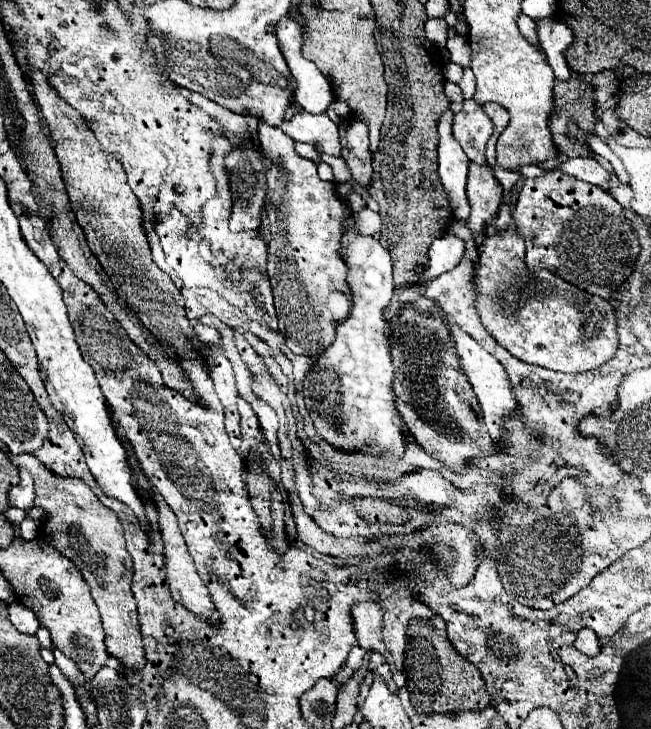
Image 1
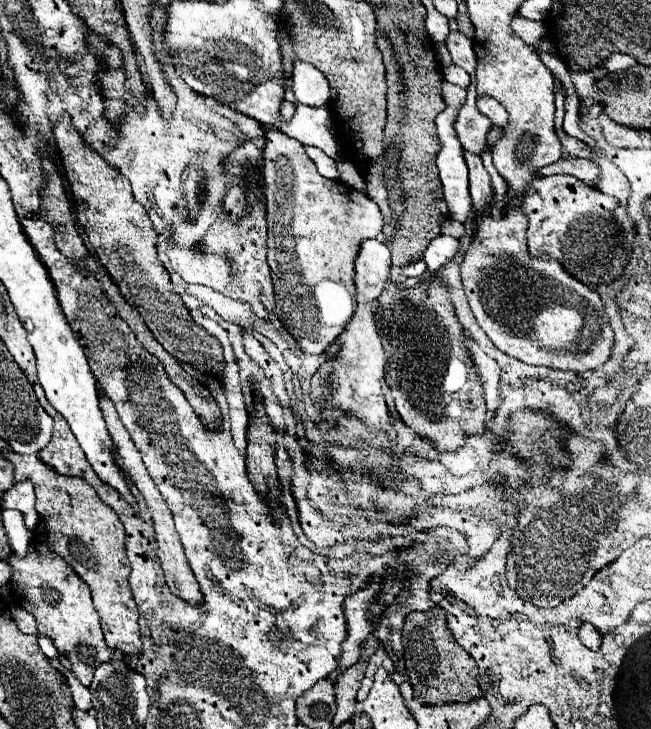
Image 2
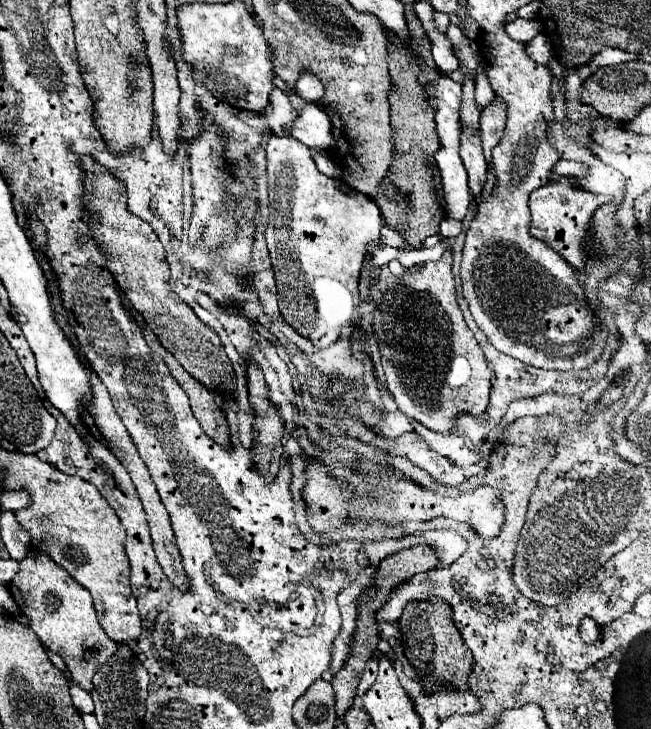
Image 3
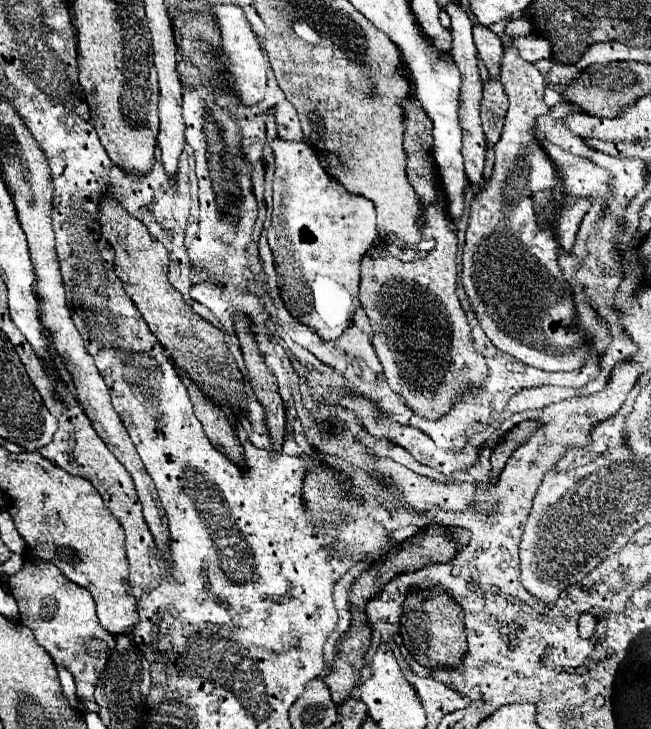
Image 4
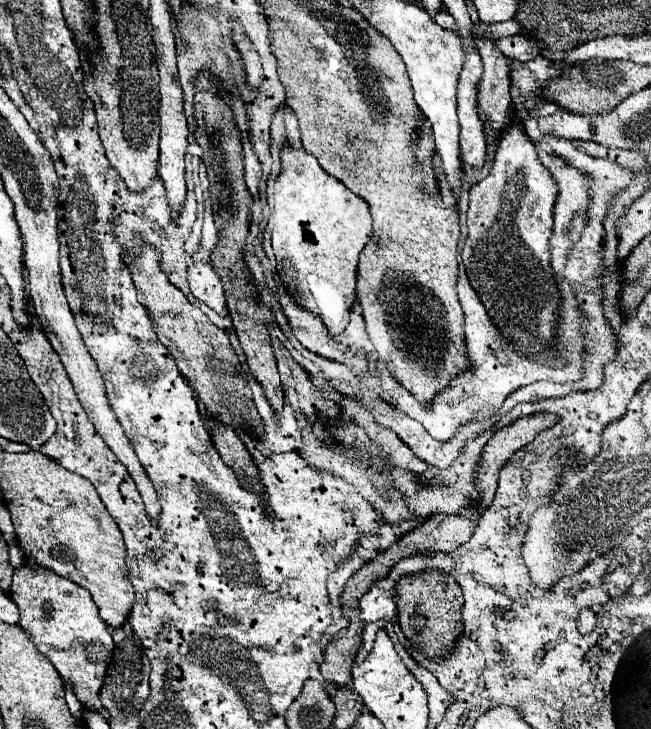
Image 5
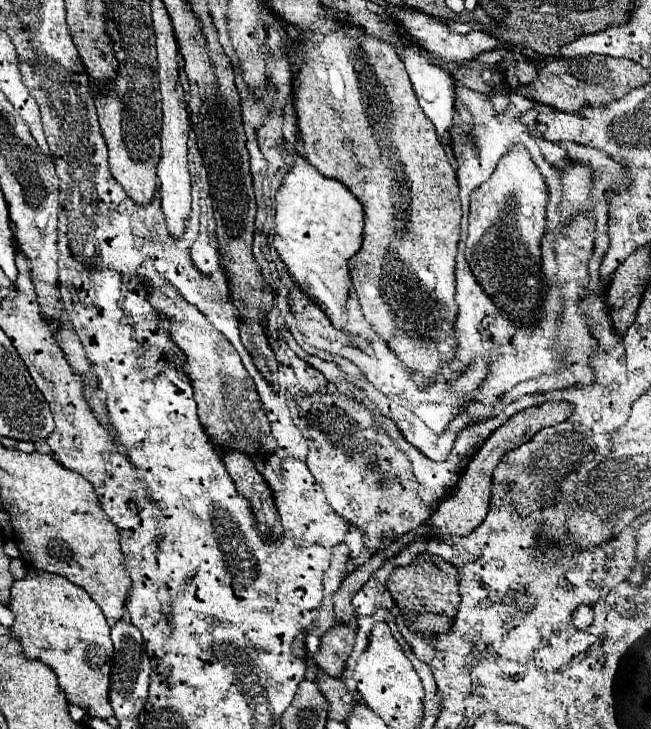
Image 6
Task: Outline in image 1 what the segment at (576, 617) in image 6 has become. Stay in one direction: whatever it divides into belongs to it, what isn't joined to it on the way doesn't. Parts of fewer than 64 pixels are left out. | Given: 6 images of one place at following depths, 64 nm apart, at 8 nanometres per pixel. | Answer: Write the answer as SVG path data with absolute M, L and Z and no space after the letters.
M582 628L578 632L578 642L576 642L576 648L588 656L596 656L600 652L600 642L598 642L598 636L596 632L592 632L590 628Z

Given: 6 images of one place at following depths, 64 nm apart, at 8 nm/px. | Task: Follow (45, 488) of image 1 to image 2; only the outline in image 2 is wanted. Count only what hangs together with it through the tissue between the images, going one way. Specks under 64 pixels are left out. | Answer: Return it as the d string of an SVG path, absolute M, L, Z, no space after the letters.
M2 452L2 456L14 466L14 482L30 480L34 484L36 512L40 516L34 536L38 542L46 542L54 552L58 552L80 580L90 586L108 648L118 648L128 656L138 654L142 646L138 608L128 584L130 562L124 550L126 532L116 512L98 498L96 490L86 480L52 472L52 468L48 468L36 454L22 456L16 452Z

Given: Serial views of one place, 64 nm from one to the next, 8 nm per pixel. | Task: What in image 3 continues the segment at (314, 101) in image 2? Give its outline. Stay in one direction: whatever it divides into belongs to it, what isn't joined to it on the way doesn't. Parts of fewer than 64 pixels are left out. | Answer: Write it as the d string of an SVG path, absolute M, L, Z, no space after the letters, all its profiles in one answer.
M302 74L296 82L296 92L304 98L304 100L318 100L324 96L324 86L320 84L320 80L312 74Z

